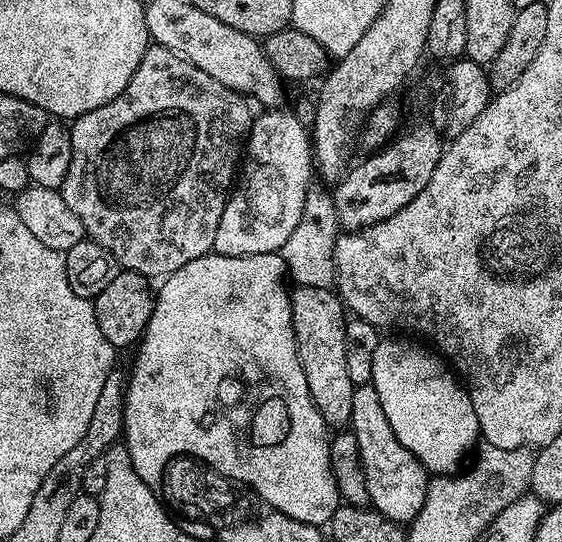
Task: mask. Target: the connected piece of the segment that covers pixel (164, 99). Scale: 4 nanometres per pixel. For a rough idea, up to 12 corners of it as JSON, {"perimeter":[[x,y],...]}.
{"perimeter":[[148,47],[61,189],[120,269],[214,249],[248,97]]}

